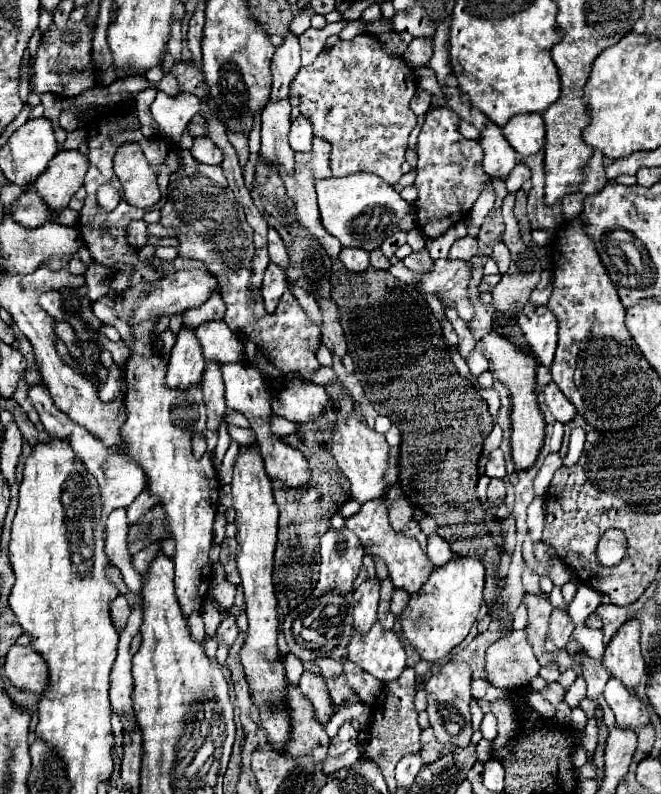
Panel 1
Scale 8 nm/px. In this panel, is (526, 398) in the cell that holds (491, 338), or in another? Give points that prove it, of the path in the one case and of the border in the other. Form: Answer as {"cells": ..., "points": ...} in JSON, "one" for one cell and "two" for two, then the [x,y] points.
{"cells":"one","points":[[512,368]]}

